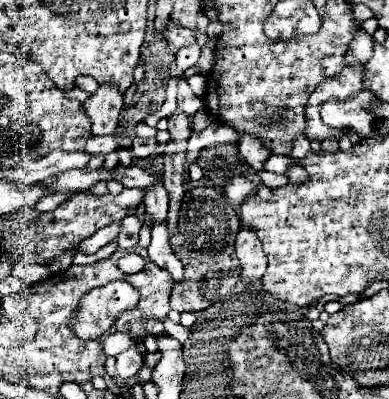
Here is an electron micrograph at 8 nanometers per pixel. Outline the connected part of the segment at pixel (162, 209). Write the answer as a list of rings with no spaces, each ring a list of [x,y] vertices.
[[[162,182],[148,188],[144,194],[144,208],[146,214],[152,214],[152,218],[166,218],[168,212],[168,192],[162,188]]]

